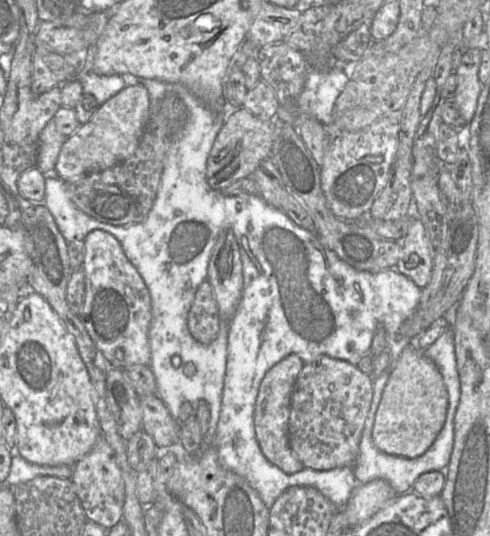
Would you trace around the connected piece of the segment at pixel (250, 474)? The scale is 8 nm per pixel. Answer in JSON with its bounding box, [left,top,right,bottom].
[44,101,461,511]

